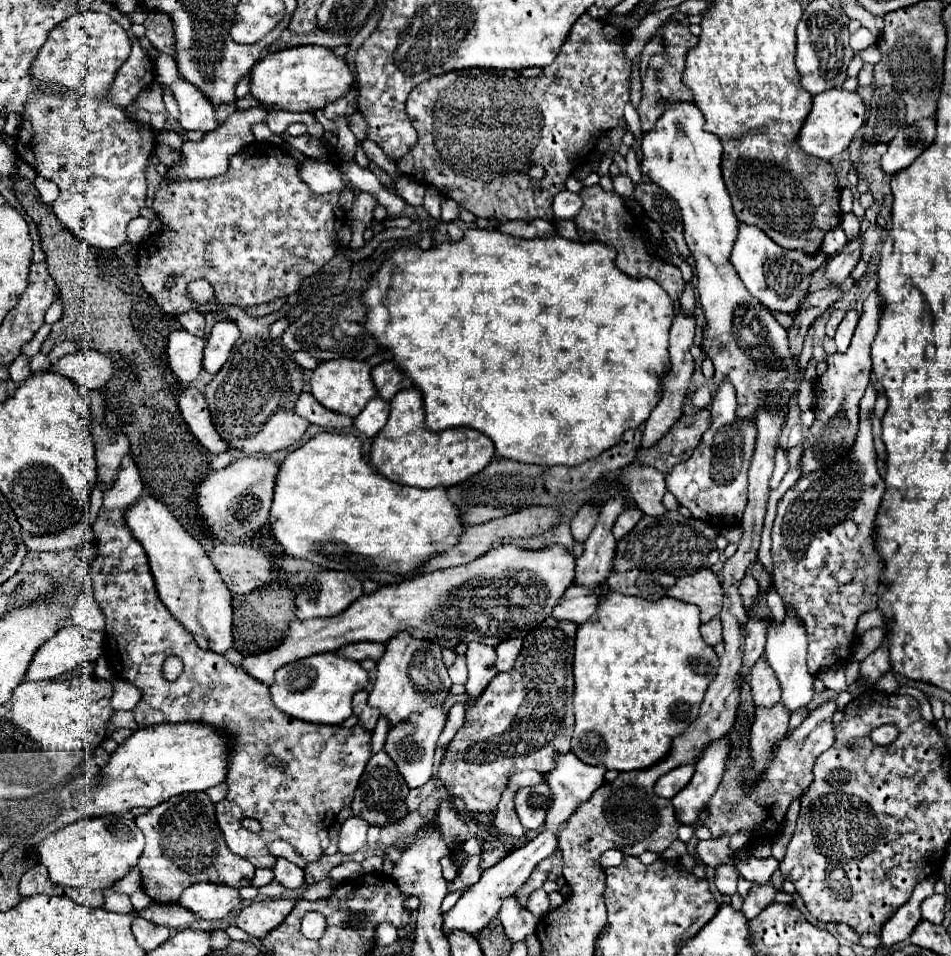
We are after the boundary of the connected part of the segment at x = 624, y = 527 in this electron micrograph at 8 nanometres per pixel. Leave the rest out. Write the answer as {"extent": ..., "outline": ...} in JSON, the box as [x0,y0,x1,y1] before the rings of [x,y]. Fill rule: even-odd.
{"extent":[613,507,643,539],"outline":[[[629,507],[629,509],[625,509],[619,517],[617,517],[617,521],[615,521],[615,525],[613,525],[613,535],[615,535],[615,539],[621,539],[623,535],[627,535],[635,525],[637,525],[637,521],[643,517],[643,511],[639,509],[639,507]]]}

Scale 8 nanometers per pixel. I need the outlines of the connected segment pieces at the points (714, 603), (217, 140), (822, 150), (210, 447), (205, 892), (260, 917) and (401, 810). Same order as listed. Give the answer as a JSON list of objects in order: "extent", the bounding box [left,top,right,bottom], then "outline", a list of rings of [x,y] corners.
[{"extent":[669,569,723,623],"outline":[[[711,569],[677,579],[677,583],[669,589],[669,597],[685,603],[695,603],[701,609],[703,623],[715,619],[723,607],[723,589],[719,577]]]},{"extent":[167,107,267,179],"outline":[[[253,107],[241,113],[237,111],[229,115],[229,119],[221,127],[217,127],[211,133],[205,133],[205,137],[199,143],[185,141],[181,150],[181,159],[167,171],[167,177],[169,179],[181,179],[181,177],[183,179],[209,179],[209,177],[225,175],[229,167],[229,159],[255,141],[251,127],[257,123],[265,123],[265,119],[267,119],[267,111],[263,107]]]},{"extent":[797,89,865,161],"outline":[[[833,89],[833,91],[823,91],[821,95],[815,95],[813,107],[797,137],[799,149],[807,155],[829,161],[831,157],[835,157],[837,153],[841,153],[849,147],[857,129],[863,125],[863,113],[865,113],[865,103],[857,93]]]},{"extent":[177,387,229,453],"outline":[[[185,387],[179,393],[177,403],[179,403],[179,411],[181,411],[185,423],[189,425],[191,433],[207,451],[221,453],[221,451],[229,449],[229,445],[223,443],[223,439],[217,435],[217,431],[211,423],[211,415],[209,415],[205,397],[195,387]]]},{"extent":[181,883,241,919],"outline":[[[195,883],[181,893],[181,907],[187,907],[201,919],[223,919],[241,903],[237,887],[225,883]]]},{"extent":[237,899,299,937],"outline":[[[265,899],[251,903],[237,915],[237,927],[251,937],[265,937],[273,927],[285,921],[299,899]]]},{"extent":[351,751,409,827],"outline":[[[379,751],[369,759],[369,763],[361,775],[351,809],[353,809],[355,817],[365,819],[369,825],[387,827],[387,825],[399,823],[401,819],[405,819],[409,815],[407,805],[405,805],[407,795],[409,795],[409,787],[407,787],[405,779],[401,777],[401,773],[397,771],[397,765],[389,759],[389,755],[385,755],[385,751]]]}]

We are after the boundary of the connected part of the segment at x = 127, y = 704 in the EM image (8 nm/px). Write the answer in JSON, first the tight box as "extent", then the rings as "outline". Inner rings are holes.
{"extent":[111,679,141,711],"outline":[[[125,679],[115,681],[115,689],[113,689],[113,697],[111,697],[111,707],[115,711],[133,709],[139,699],[141,699],[141,693],[129,681],[125,681]]]}

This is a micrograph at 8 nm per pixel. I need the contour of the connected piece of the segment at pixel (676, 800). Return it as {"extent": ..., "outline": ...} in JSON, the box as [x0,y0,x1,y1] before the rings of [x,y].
{"extent":[671,737,731,825],"outline":[[[725,737],[715,739],[705,747],[699,761],[695,763],[695,773],[691,781],[671,799],[677,819],[681,823],[691,825],[697,819],[699,811],[713,797],[715,789],[721,783],[729,751],[731,751],[731,745],[729,745],[729,739]]]}

